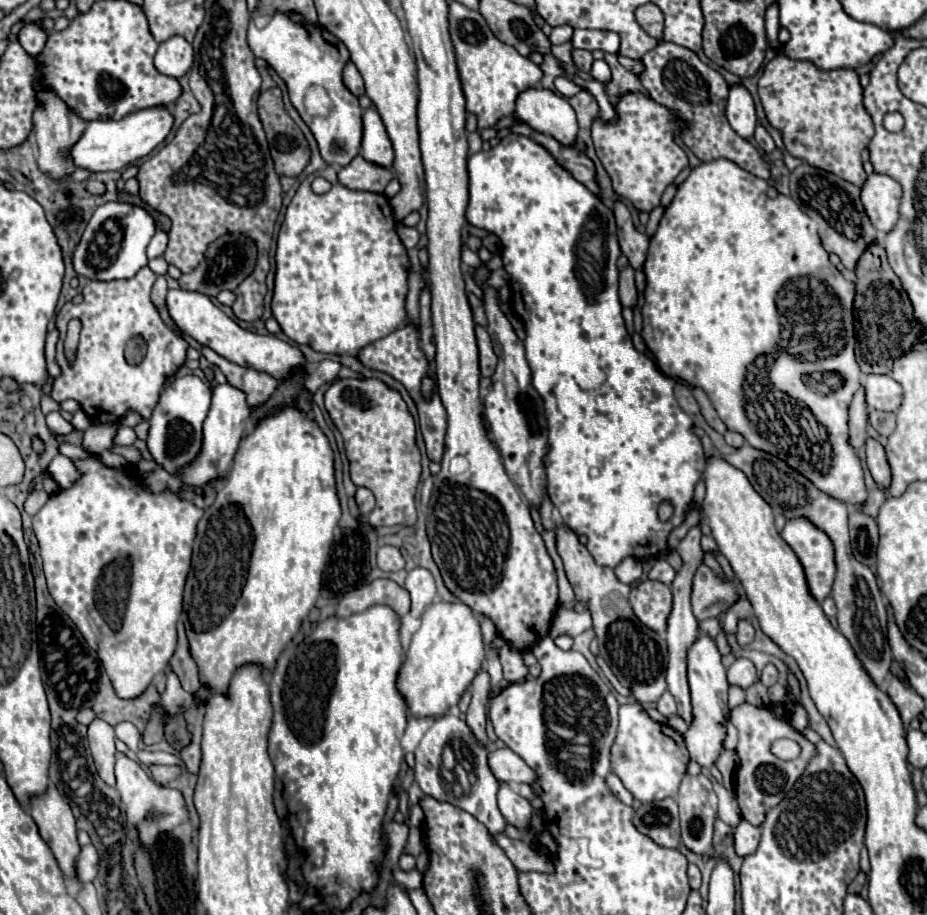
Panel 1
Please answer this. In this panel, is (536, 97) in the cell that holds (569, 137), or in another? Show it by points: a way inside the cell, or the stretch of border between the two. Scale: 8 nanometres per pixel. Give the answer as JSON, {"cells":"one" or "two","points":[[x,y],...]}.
{"cells":"one","points":[[552,114]]}

